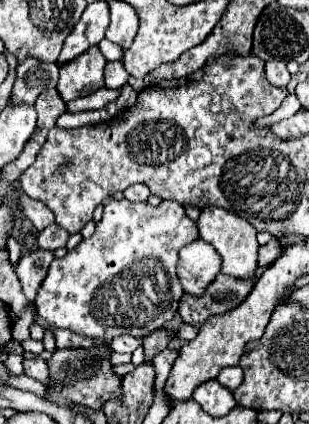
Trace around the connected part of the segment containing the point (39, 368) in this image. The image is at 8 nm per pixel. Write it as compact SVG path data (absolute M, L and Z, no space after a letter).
M26 359L26 361L24 361L24 373L26 373L28 377L34 377L34 379L46 383L46 379L48 379L46 361L44 361L44 359Z

